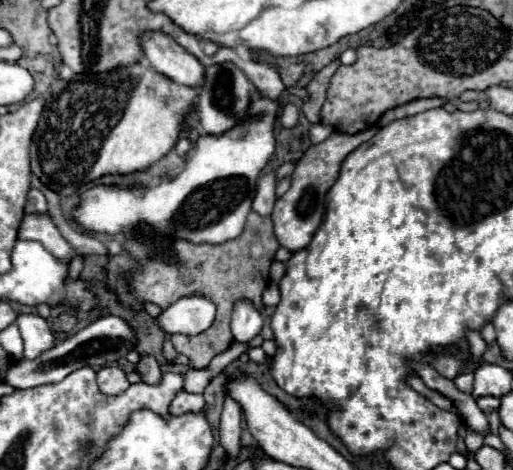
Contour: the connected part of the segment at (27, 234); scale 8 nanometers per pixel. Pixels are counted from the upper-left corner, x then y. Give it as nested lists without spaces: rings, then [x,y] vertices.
[[[26,214],[20,230],[18,230],[18,238],[20,240],[38,240],[40,244],[44,244],[58,260],[66,260],[70,262],[76,252],[72,250],[72,246],[62,238],[62,234],[58,232],[56,224],[52,222],[52,218],[48,214]]]

